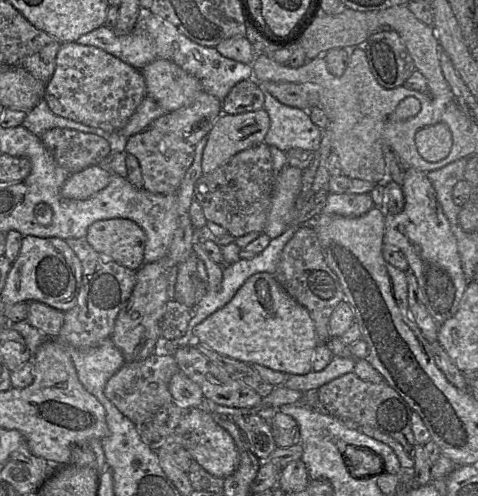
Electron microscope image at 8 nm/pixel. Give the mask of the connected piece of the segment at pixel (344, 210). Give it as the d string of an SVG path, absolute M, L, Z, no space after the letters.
M330 193L322 210L323 214L344 217L359 217L374 207L370 194L334 194Z

